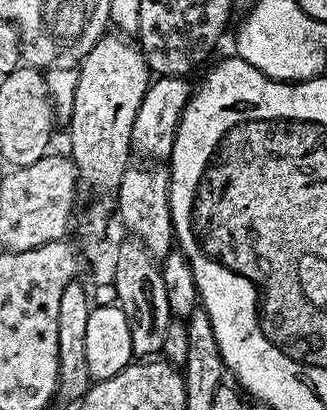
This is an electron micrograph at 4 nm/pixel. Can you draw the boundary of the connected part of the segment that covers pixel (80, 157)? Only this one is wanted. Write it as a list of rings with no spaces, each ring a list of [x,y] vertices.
[[[102,35],[96,46],[81,57],[76,102],[68,121],[68,155],[78,168],[81,183],[94,192],[110,194],[117,193],[120,178],[131,163],[132,122],[136,122],[136,110],[140,110],[140,102],[152,83],[152,73],[139,45],[129,44],[125,35],[113,35]]]

